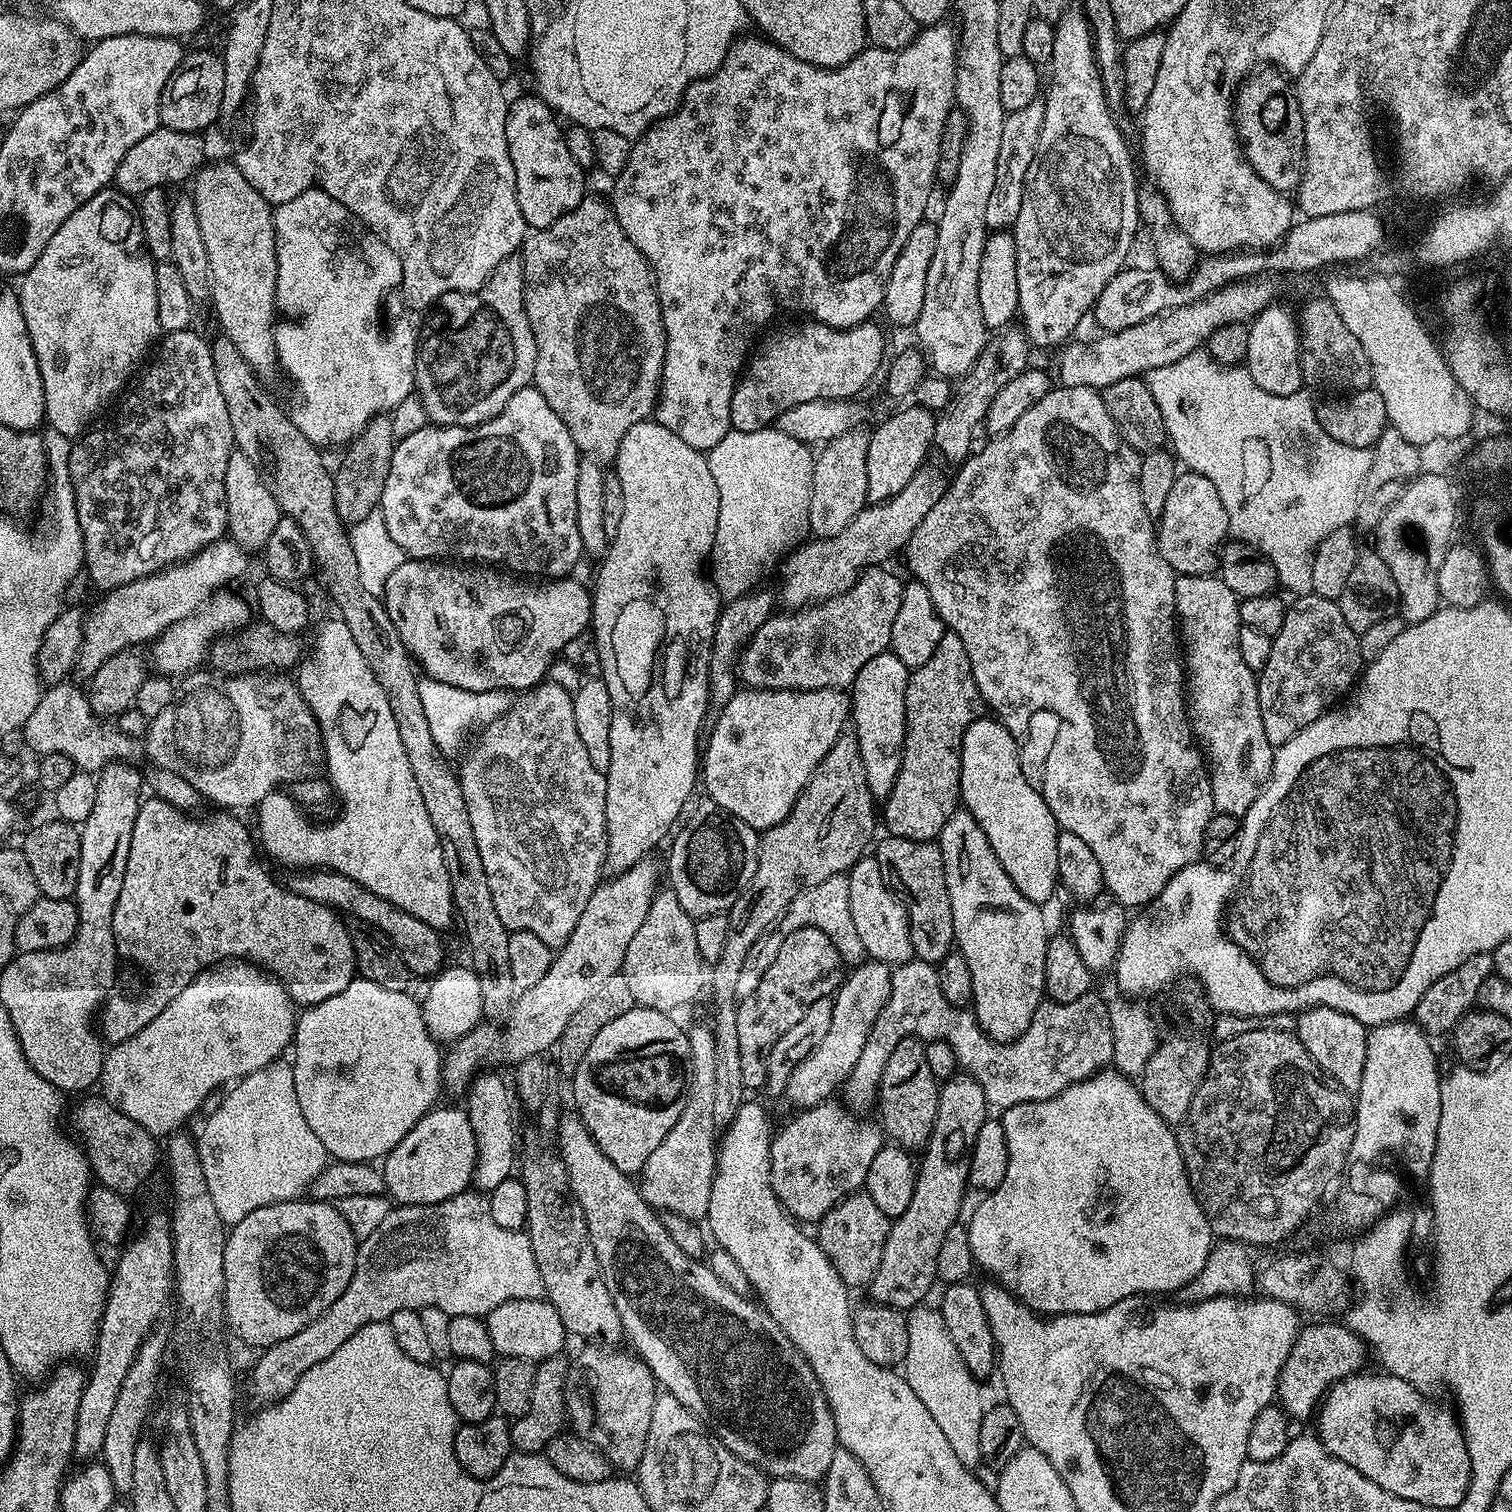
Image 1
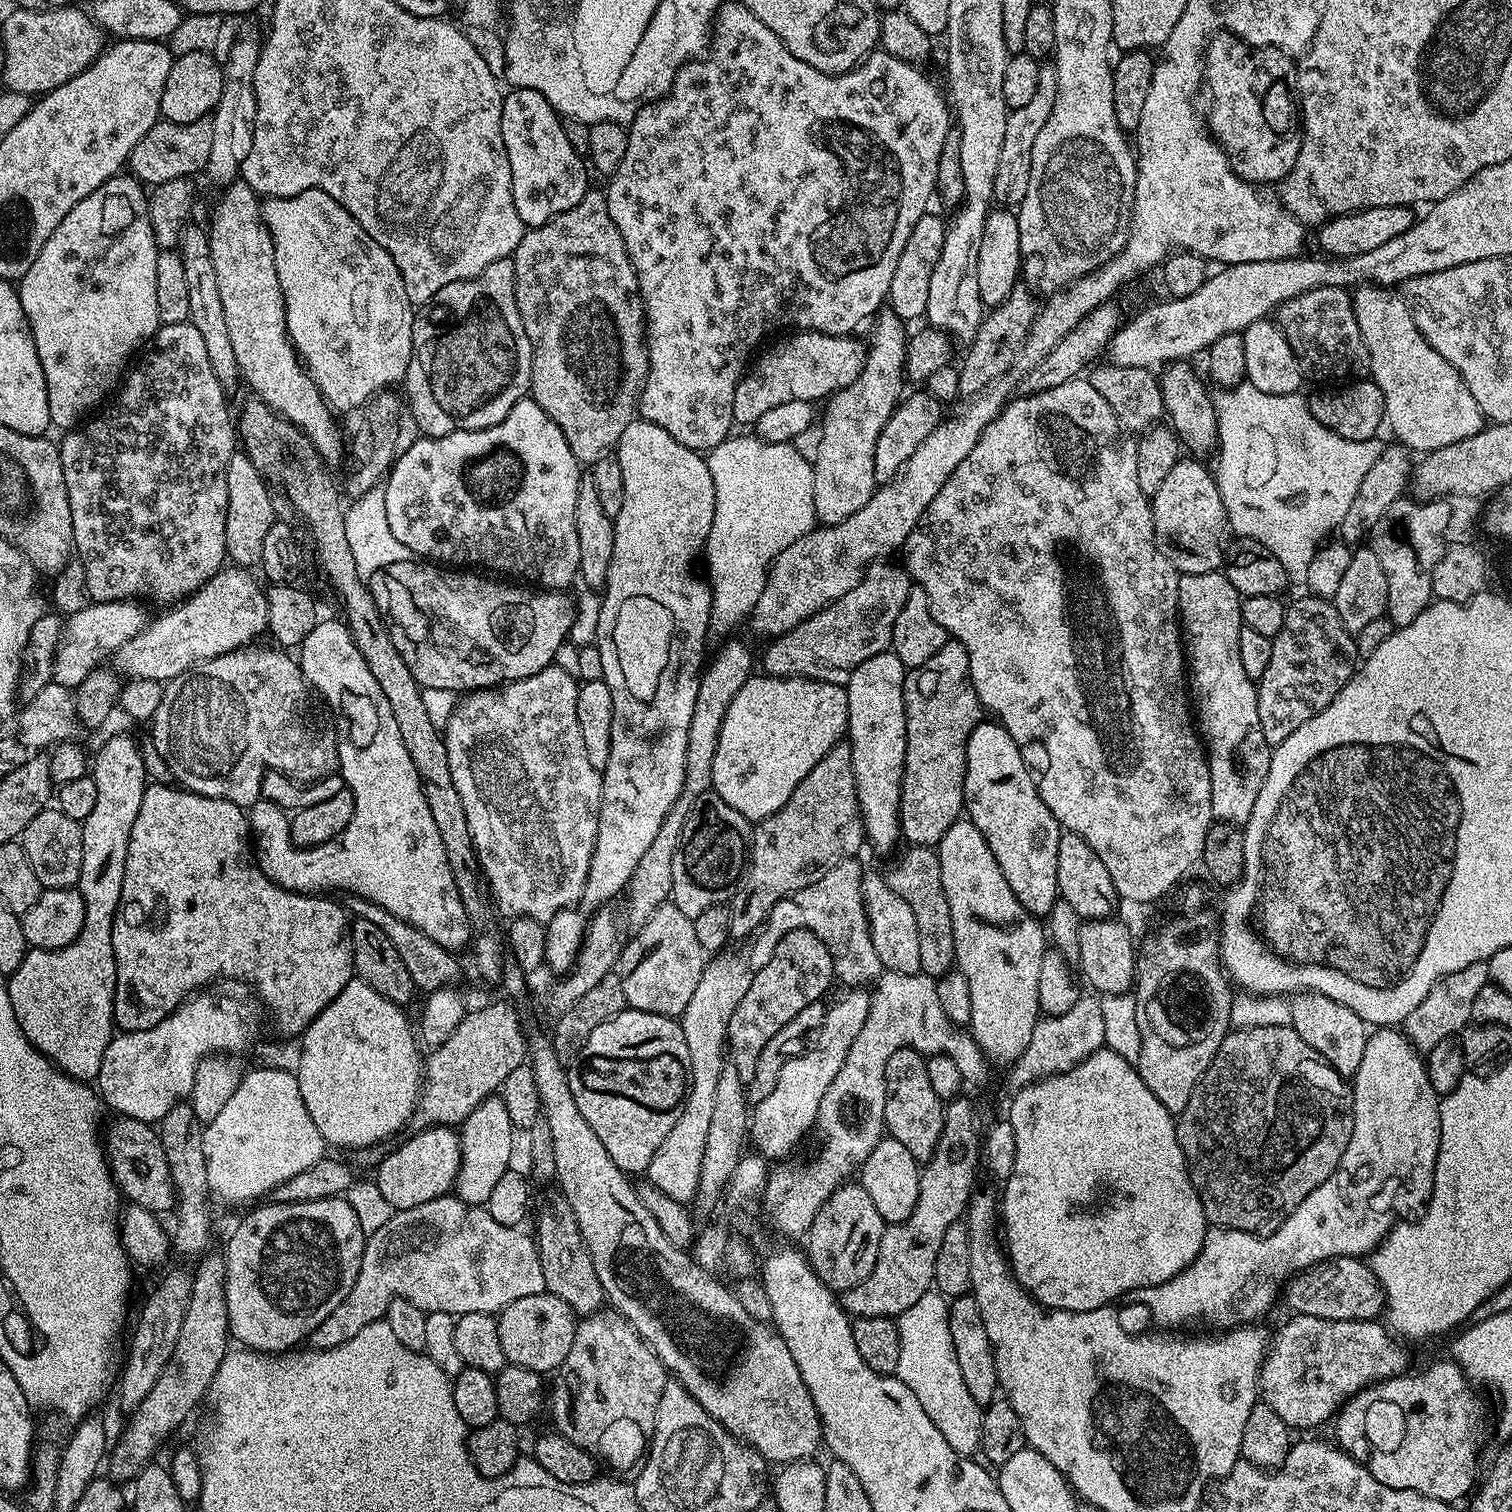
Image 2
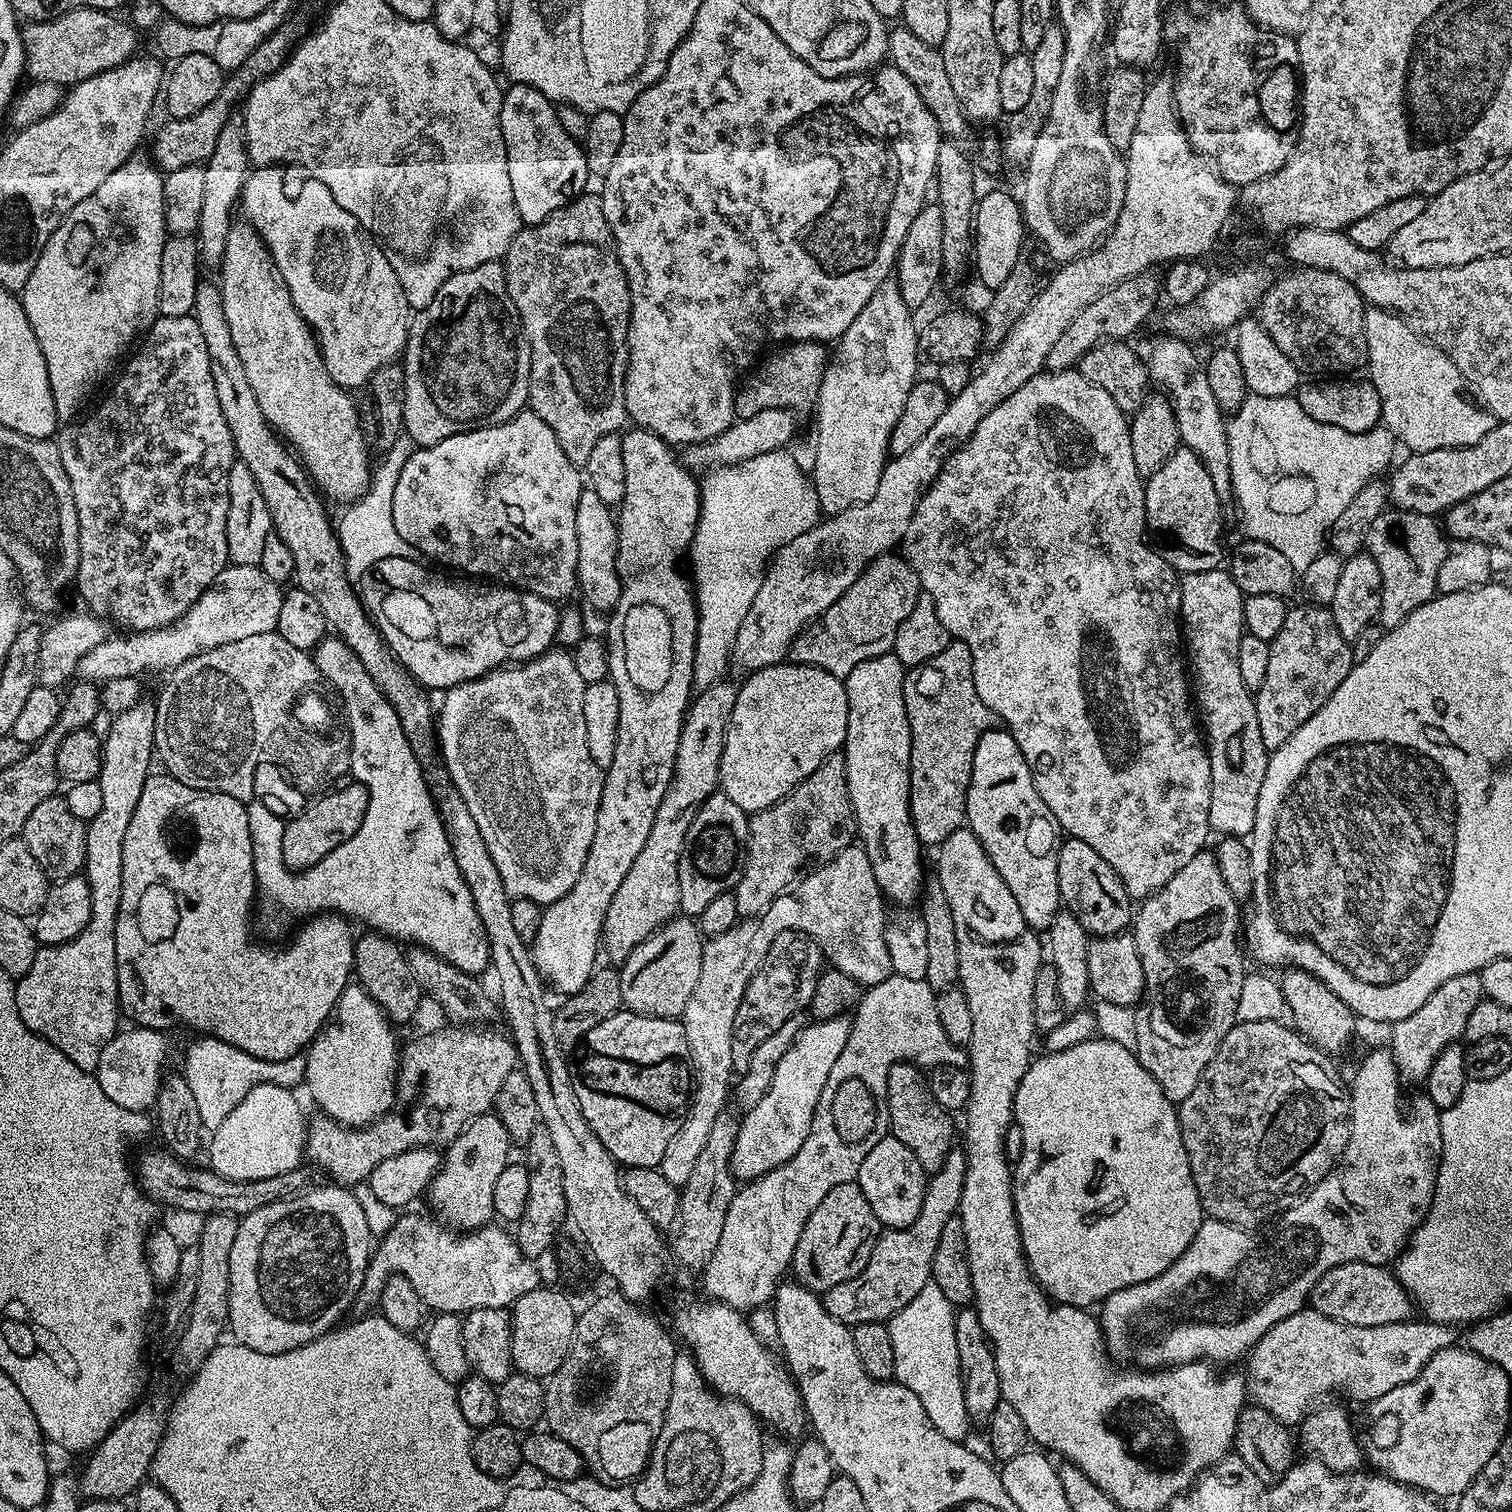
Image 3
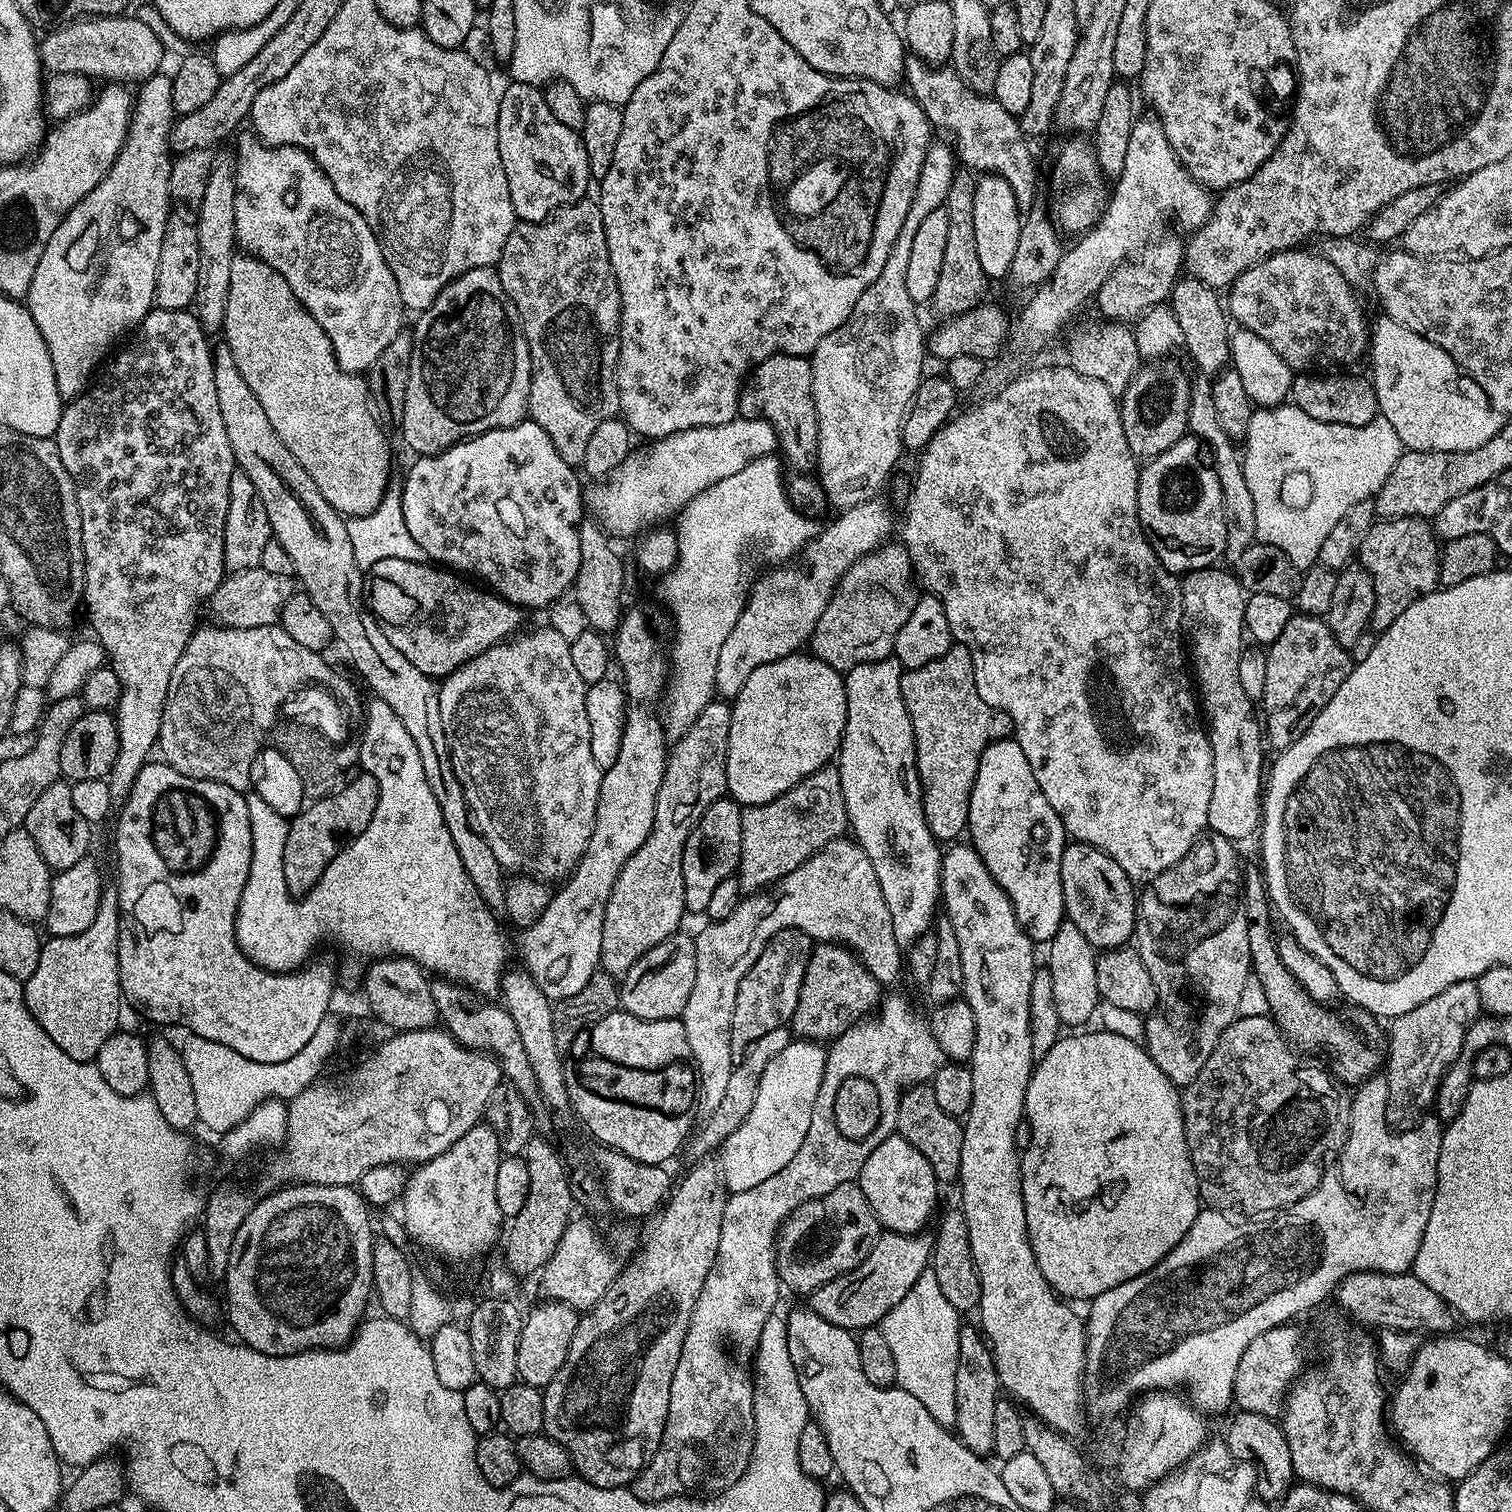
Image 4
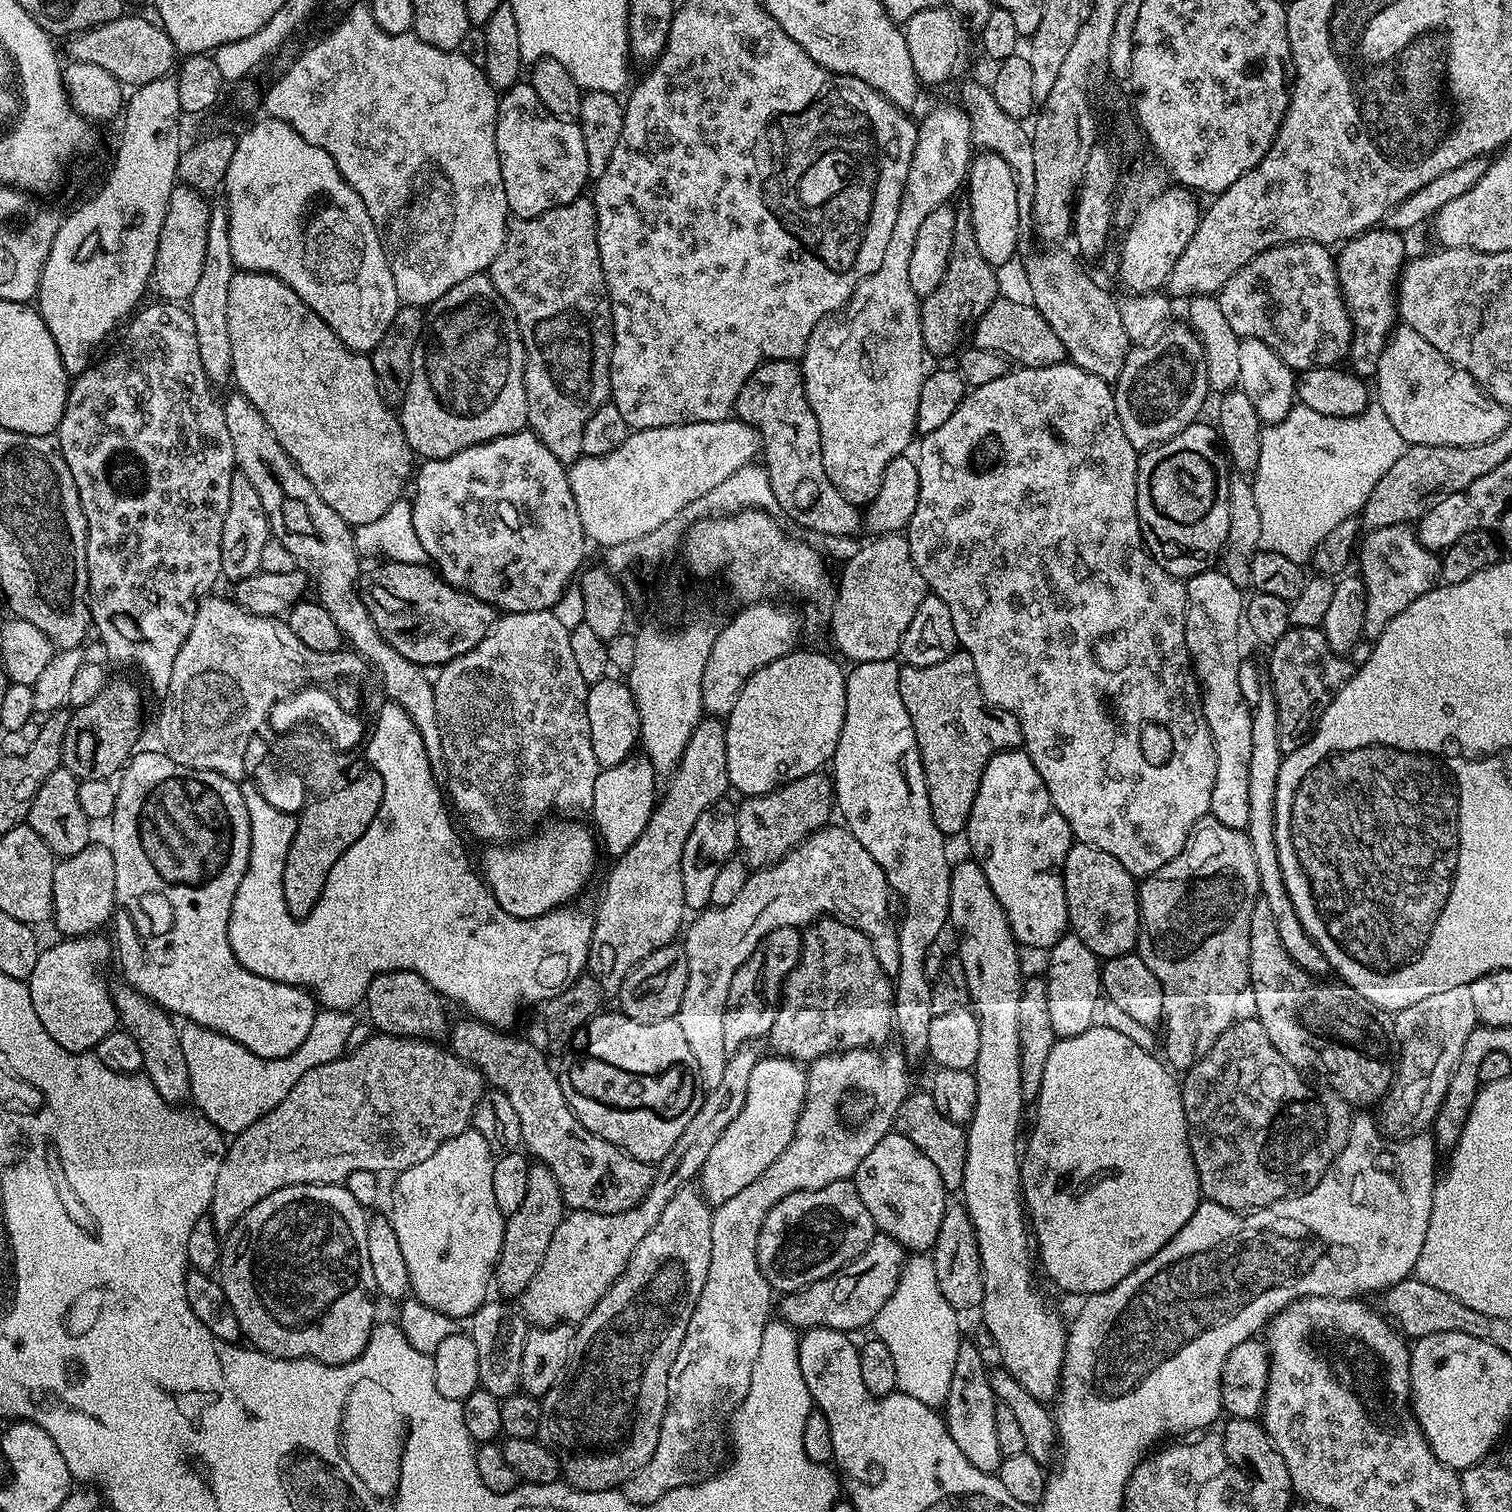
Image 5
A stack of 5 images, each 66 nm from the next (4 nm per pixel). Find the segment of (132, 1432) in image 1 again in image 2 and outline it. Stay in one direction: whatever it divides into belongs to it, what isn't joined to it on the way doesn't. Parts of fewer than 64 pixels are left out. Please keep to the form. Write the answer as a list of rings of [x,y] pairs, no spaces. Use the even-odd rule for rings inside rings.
[[[176,1268],[173,1272],[165,1271],[163,1275],[164,1277],[160,1280],[160,1285],[157,1286],[156,1289],[153,1290],[152,1293],[148,1296],[148,1301],[145,1302],[144,1305],[140,1308],[140,1317],[136,1320],[136,1329],[132,1332],[132,1341],[128,1344],[128,1357],[124,1360],[124,1369],[121,1372],[118,1372],[118,1380],[120,1376],[120,1408],[124,1411],[124,1414],[131,1414],[136,1411],[136,1407],[140,1405],[142,1400],[146,1398],[146,1394],[150,1394],[150,1390],[154,1387],[154,1382],[158,1382],[158,1374],[162,1374],[162,1370],[166,1370],[166,1362],[170,1362],[170,1358],[174,1354],[174,1346],[178,1342],[178,1334],[182,1331],[182,1322],[186,1319],[186,1306],[190,1306],[190,1290],[192,1289],[192,1272],[189,1269],[184,1268]]]

